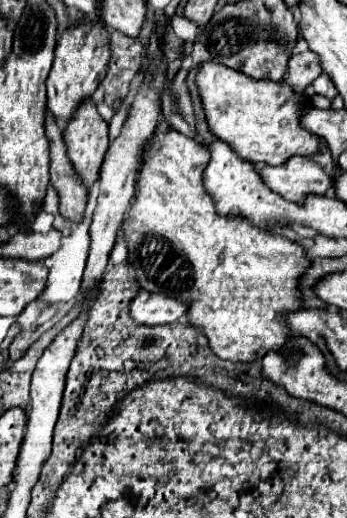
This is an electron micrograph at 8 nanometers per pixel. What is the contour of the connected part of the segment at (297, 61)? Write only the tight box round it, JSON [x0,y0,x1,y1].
[282,51,322,93]

